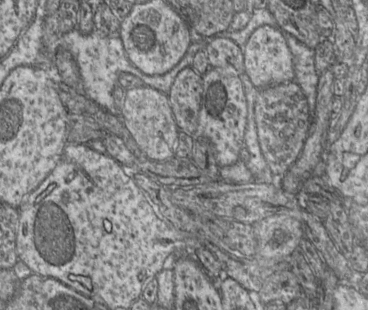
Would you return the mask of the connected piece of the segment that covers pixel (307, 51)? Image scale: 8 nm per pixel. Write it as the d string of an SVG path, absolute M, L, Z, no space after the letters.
M283 32L293 56L294 81L302 89L309 107L311 119L316 106L319 75L315 69L315 51L301 43L293 35Z

